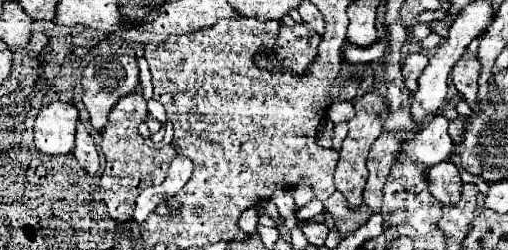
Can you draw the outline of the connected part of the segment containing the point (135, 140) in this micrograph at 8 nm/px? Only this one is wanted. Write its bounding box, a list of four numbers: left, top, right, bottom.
[102,90,178,228]

